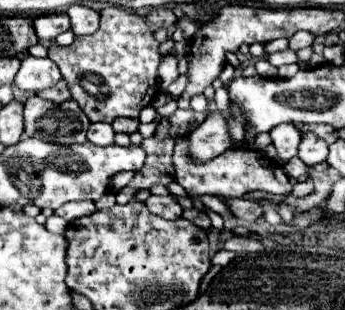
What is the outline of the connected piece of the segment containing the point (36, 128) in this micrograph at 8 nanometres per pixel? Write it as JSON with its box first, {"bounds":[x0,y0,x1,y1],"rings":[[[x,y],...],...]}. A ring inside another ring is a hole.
{"bounds":[24,96,90,144],"rings":[[[30,96],[24,104],[24,120],[26,120],[26,128],[24,128],[26,136],[34,136],[34,138],[40,138],[40,140],[56,142],[56,144],[86,142],[86,130],[90,126],[88,116],[80,110],[76,100],[72,100],[72,98],[56,104],[56,102],[50,102],[50,100],[42,100],[40,96]]]}

